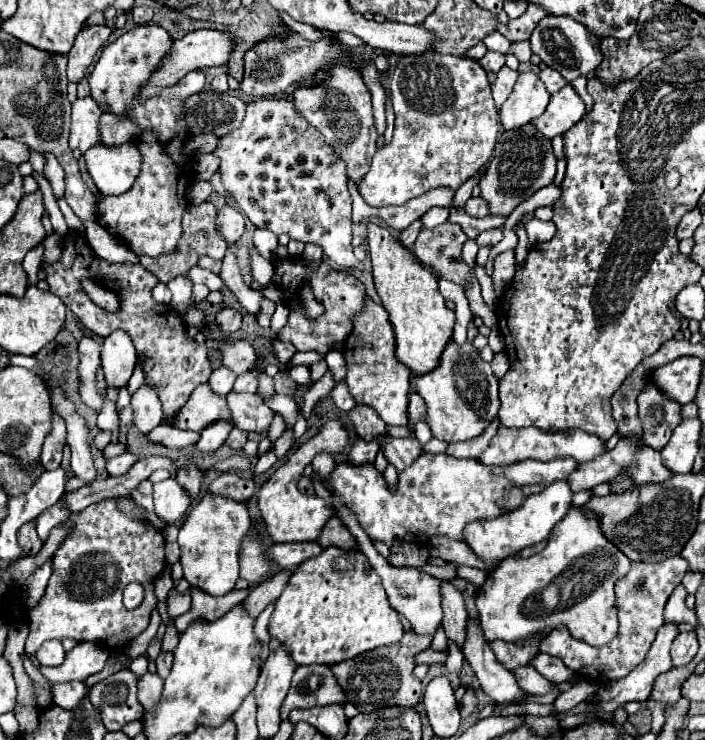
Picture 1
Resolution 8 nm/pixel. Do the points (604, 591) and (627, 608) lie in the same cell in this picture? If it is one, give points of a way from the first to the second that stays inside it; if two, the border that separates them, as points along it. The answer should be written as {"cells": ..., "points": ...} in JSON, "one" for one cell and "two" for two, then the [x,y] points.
{"cells":"two","points":[[575,638],[596,647],[606,645],[616,637],[619,624],[618,609],[615,607],[615,585],[623,575],[628,574],[631,562]]}

